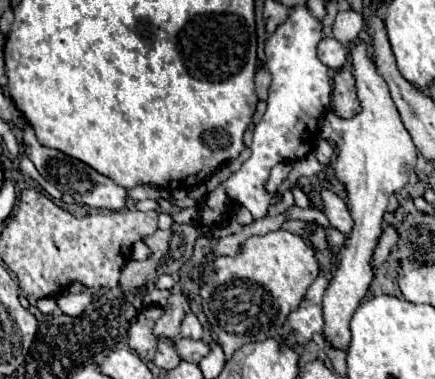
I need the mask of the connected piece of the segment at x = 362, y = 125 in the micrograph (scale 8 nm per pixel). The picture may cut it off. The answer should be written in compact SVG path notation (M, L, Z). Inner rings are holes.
M356 44L356 48L352 50L352 66L362 112L348 120L334 116L334 112L326 112L320 122L320 136L336 142L338 156L334 162L334 174L346 188L346 204L354 220L354 228L338 252L338 266L322 298L322 334L324 340L336 350L346 350L350 346L350 318L358 304L364 300L374 280L374 266L370 262L382 234L388 198L394 190L400 190L408 182L410 172L414 172L416 166L416 146L398 116L384 78L376 72L376 66L368 56L366 44Z

